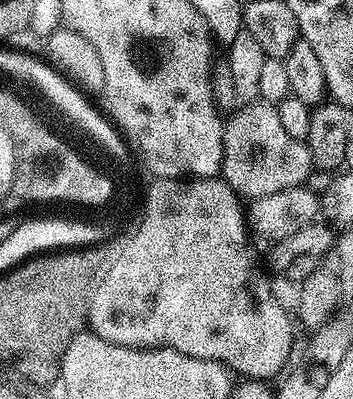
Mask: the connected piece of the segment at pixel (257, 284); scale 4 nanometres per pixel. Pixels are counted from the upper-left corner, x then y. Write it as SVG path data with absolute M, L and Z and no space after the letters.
M195 177L185 181L183 178L162 179L153 178L148 184L148 199L144 206L144 218L139 220L136 236L124 244L122 257L114 261L110 273L102 277L102 285L94 289L94 297L90 301L87 326L91 334L98 336L106 343L113 343L118 347L139 347L151 349L153 347L174 347L183 355L192 355L196 359L211 359L219 361L227 368L242 373L245 378L261 381L271 380L270 377L278 374L287 363L292 351L292 323L285 309L276 305L272 299L272 289L269 281L262 277L257 279L254 273L254 259L248 241L248 229L242 205L236 192L230 190L222 179L198 179Z

